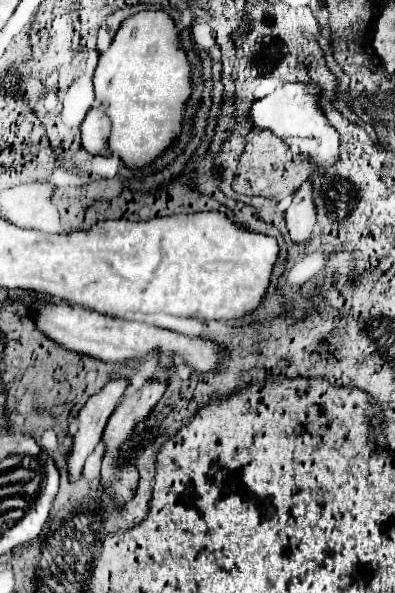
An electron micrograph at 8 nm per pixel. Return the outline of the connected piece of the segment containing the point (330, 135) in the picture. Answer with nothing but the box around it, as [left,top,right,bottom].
[246,84,338,166]

